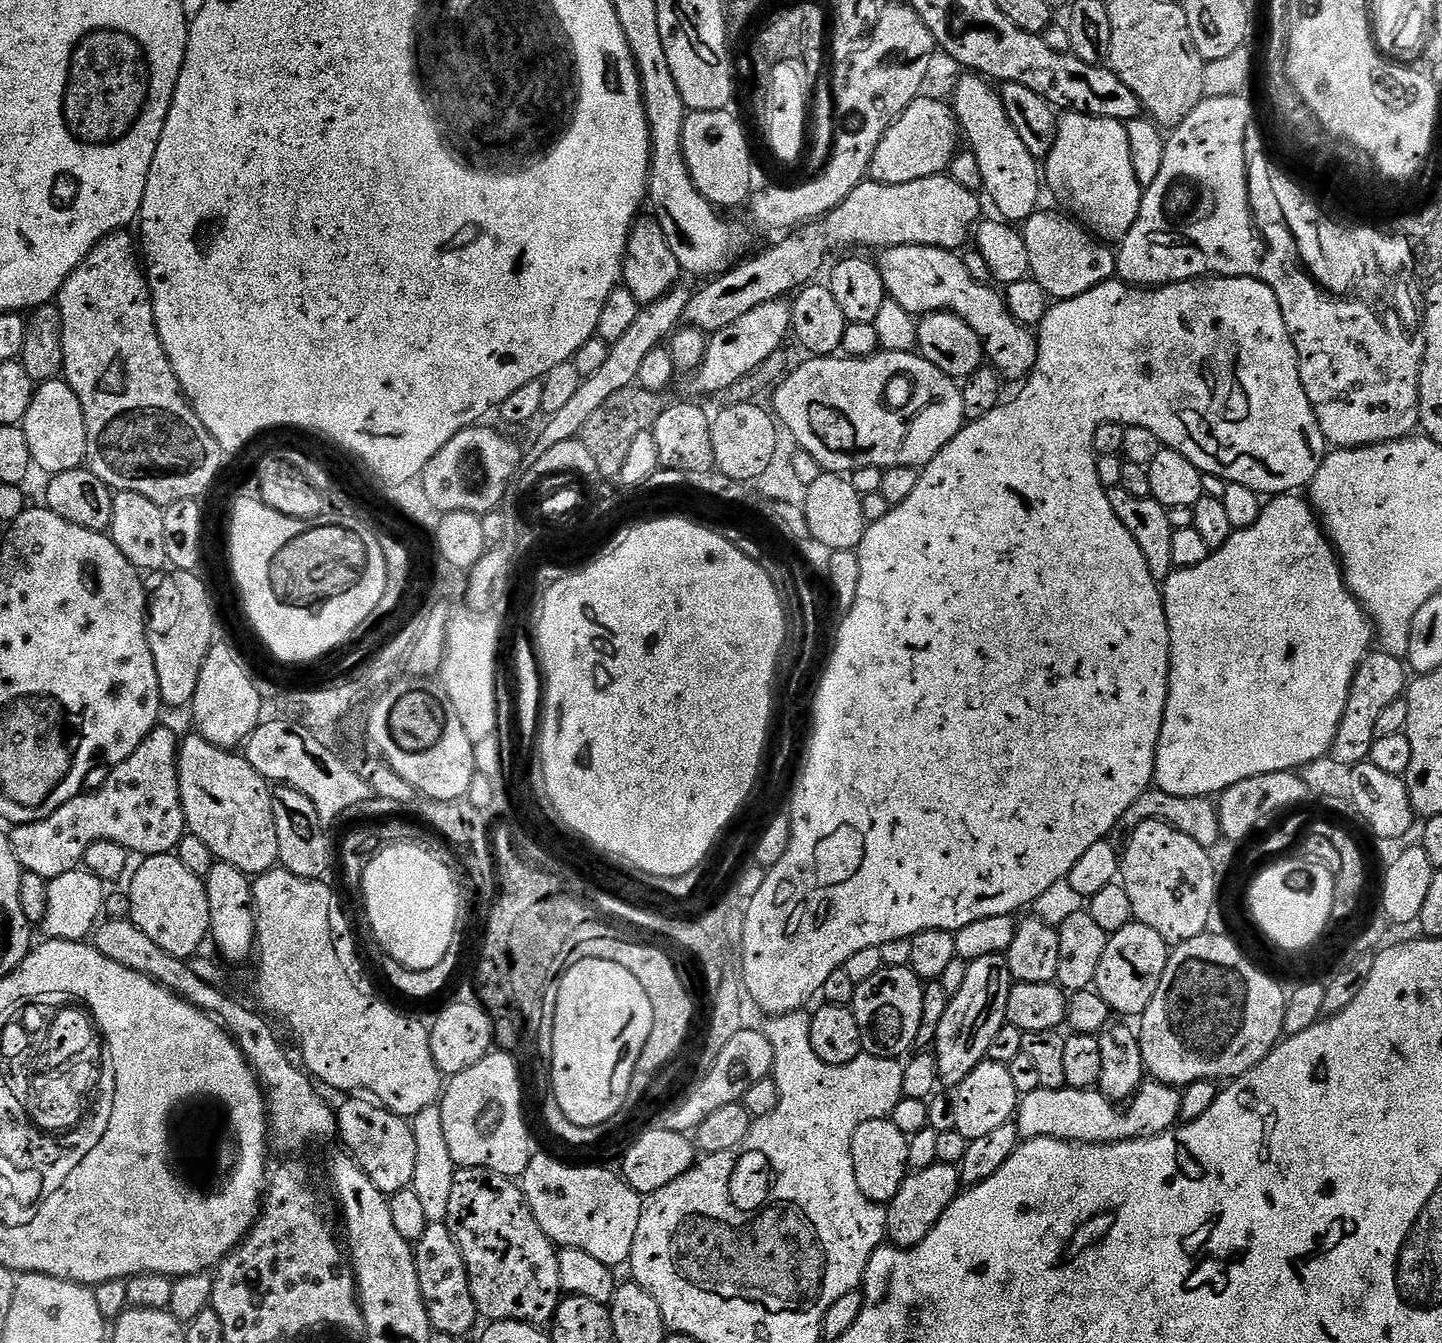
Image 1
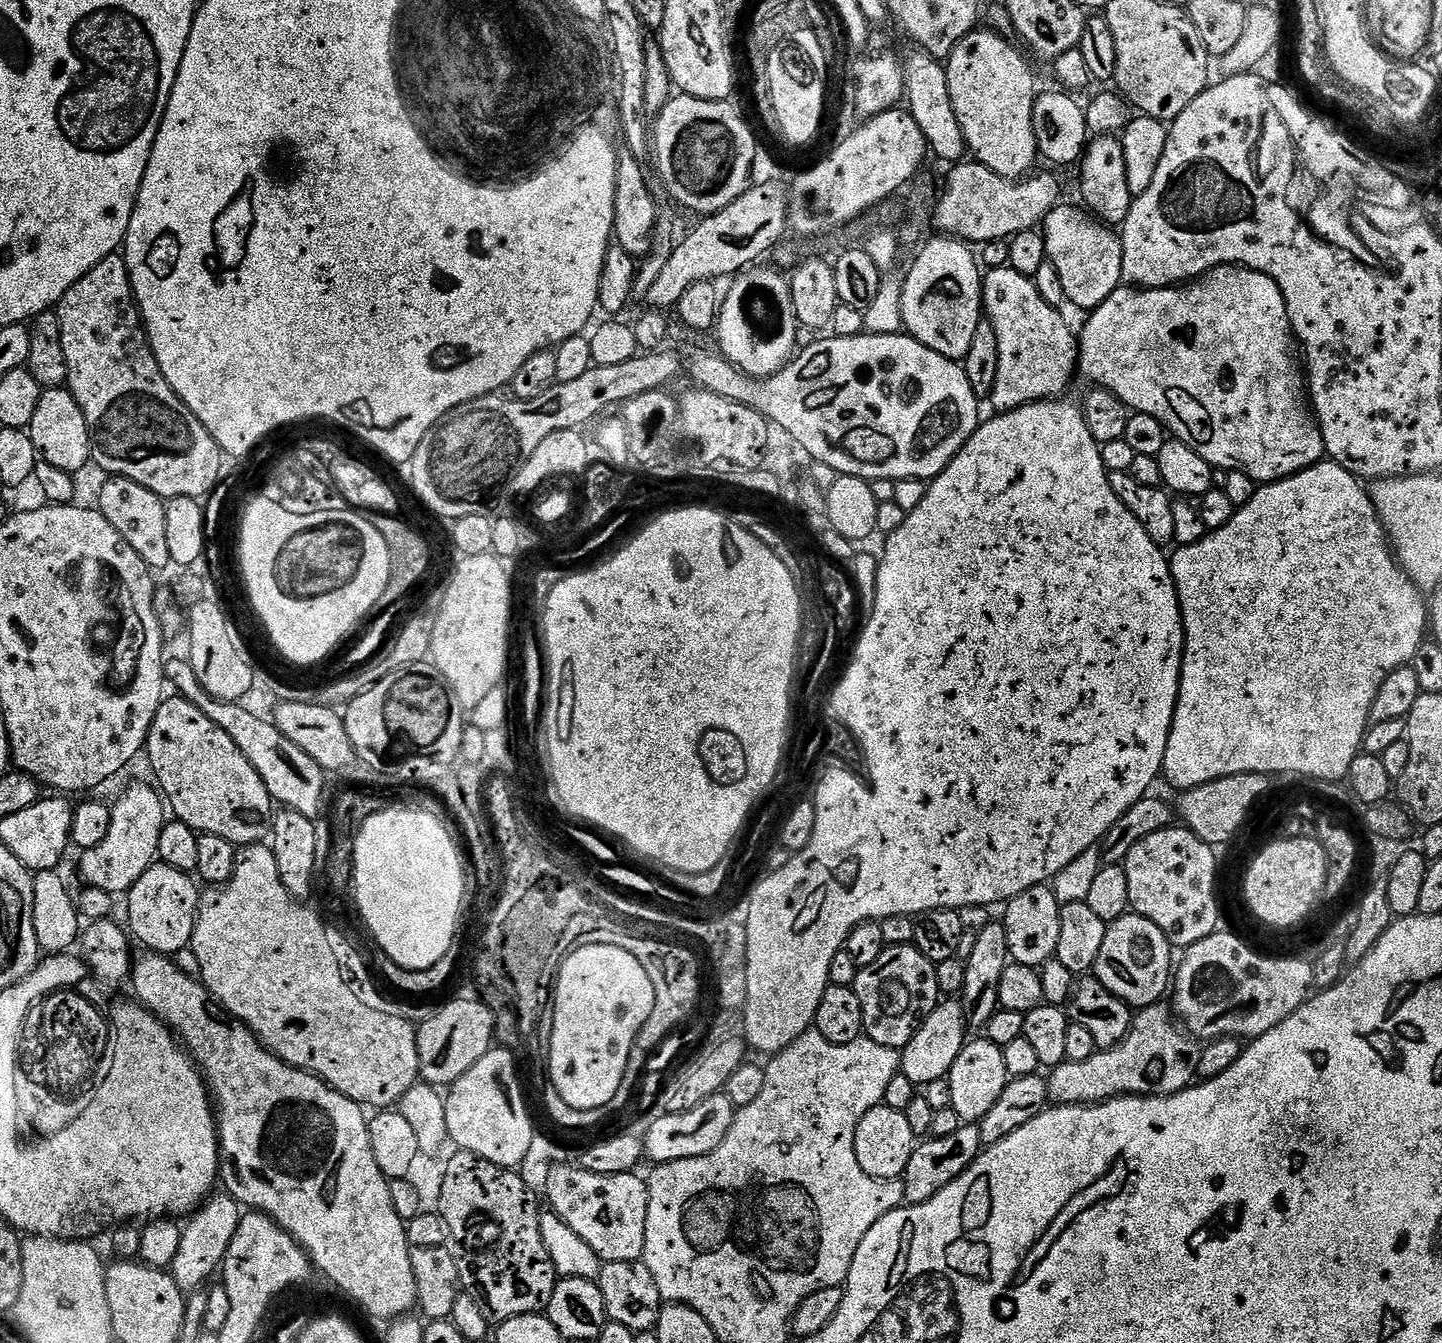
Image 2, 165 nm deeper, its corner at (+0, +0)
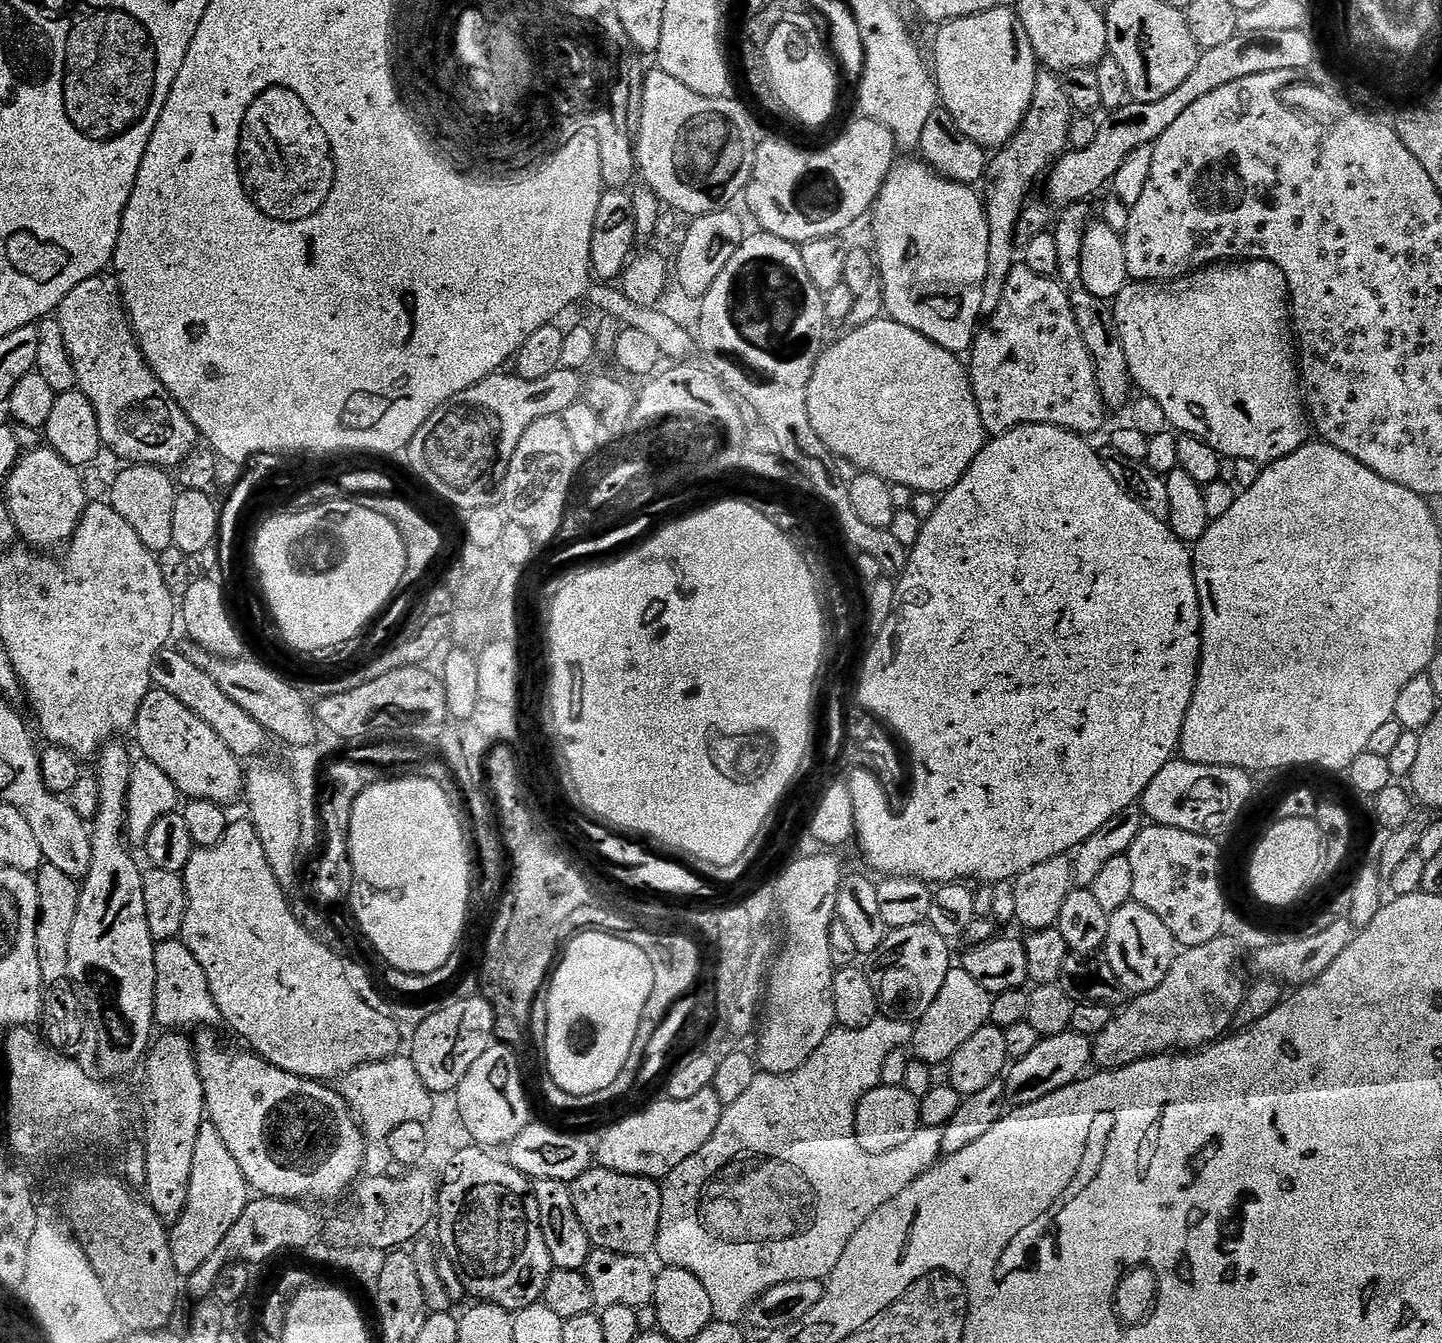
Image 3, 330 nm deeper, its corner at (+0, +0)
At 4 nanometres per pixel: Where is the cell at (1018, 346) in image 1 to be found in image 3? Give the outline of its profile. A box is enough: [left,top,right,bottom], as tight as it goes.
[970,262,1106,436]

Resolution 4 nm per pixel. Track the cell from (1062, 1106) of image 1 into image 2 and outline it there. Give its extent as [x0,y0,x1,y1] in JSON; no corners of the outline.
[1047,1002,1202,1105]

